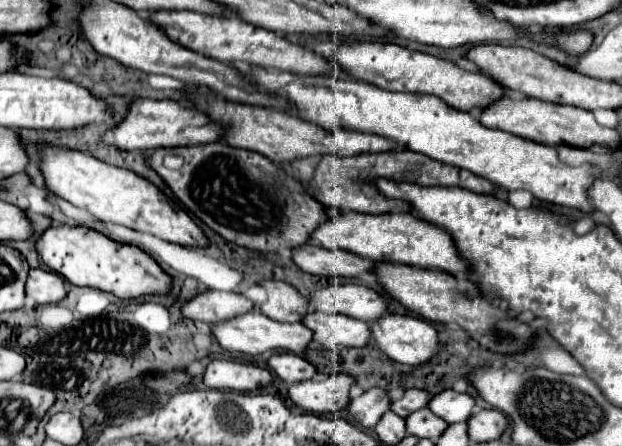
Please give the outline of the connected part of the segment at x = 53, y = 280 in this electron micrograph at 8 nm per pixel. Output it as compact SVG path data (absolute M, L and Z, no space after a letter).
M41 268L29 270L29 282L27 282L27 296L35 300L37 304L49 304L49 302L61 302L67 296L65 280L55 274Z

